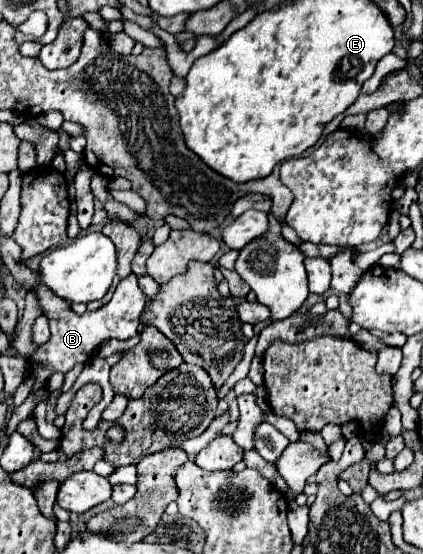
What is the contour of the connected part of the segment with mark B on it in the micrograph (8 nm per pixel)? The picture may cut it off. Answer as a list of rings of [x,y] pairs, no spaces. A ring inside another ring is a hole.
[[[131,273],[128,277],[123,279],[118,286],[112,299],[100,307],[98,311],[94,313],[84,313],[80,317],[74,319],[74,311],[70,306],[67,306],[62,299],[56,295],[52,295],[52,291],[47,289],[46,286],[40,285],[36,291],[36,299],[38,299],[38,305],[42,309],[42,315],[48,319],[48,325],[50,325],[50,331],[52,331],[52,337],[48,343],[44,343],[42,347],[36,349],[36,353],[32,353],[32,357],[28,359],[28,365],[30,365],[30,373],[28,377],[34,377],[34,387],[32,387],[32,393],[36,395],[36,403],[40,401],[46,401],[48,399],[48,391],[46,391],[46,383],[48,383],[48,377],[56,371],[60,373],[66,373],[70,371],[78,361],[86,361],[92,351],[106,339],[120,339],[120,341],[126,341],[134,335],[138,335],[138,325],[140,325],[140,315],[144,311],[144,305],[146,305],[146,295],[142,293],[137,281],[137,276]]]

